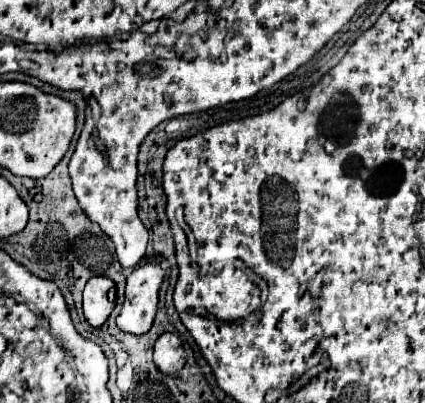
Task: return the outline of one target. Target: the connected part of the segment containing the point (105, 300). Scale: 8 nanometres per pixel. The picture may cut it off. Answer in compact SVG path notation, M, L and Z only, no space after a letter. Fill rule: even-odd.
M94 277L84 289L84 317L92 327L100 327L116 307L114 281Z

